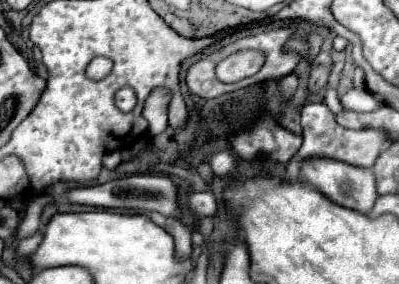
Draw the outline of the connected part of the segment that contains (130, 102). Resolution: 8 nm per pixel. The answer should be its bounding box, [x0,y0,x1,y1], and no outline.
[115,86,137,112]

